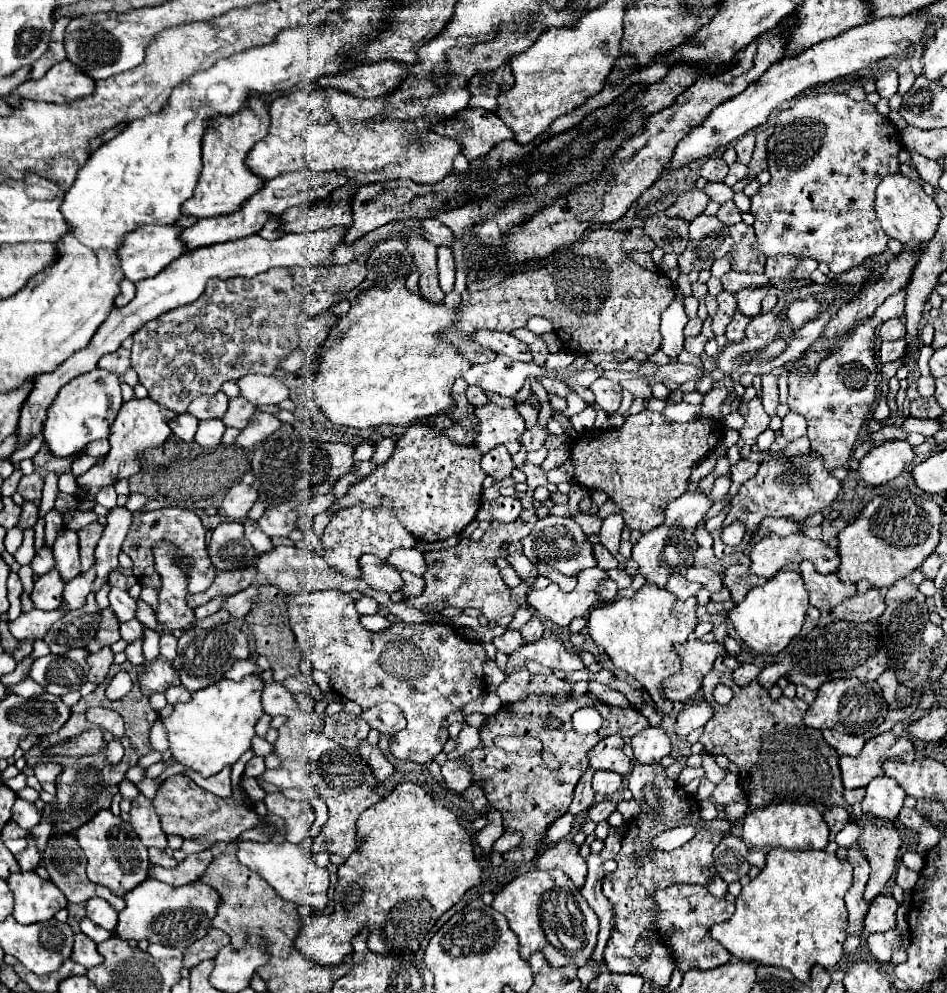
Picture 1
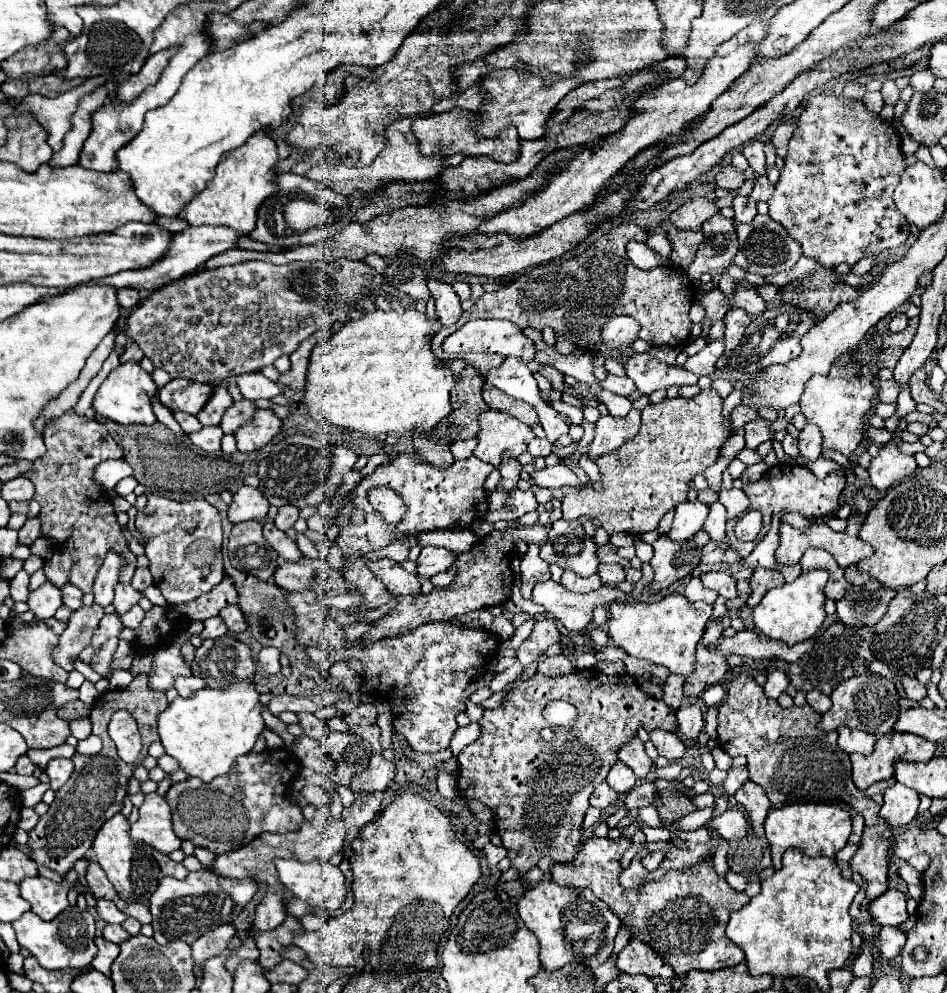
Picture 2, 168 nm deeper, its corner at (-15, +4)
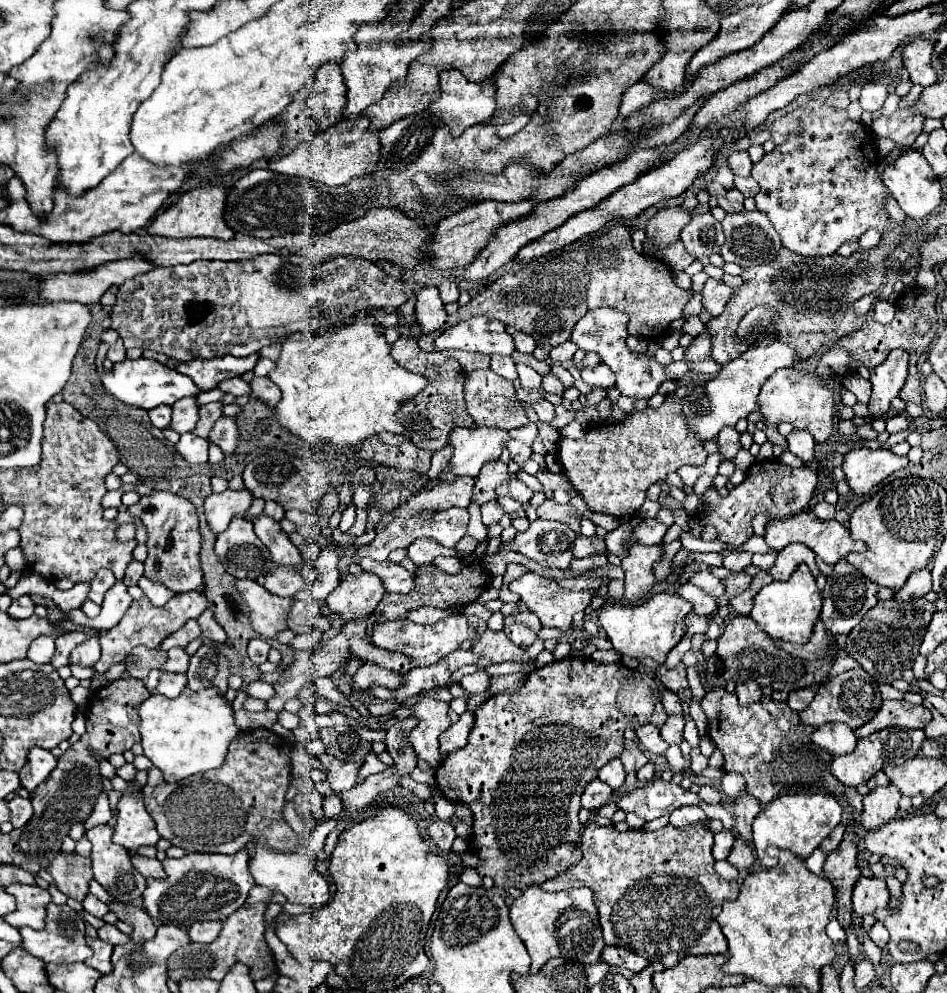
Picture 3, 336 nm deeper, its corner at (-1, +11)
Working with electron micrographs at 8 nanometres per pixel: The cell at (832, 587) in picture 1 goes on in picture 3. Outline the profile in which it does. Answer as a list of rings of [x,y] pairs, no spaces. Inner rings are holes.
[[[790,544],[784,550],[778,552],[776,564],[772,566],[770,574],[774,576],[774,580],[788,580],[799,564],[808,564],[808,568],[812,570],[814,578],[820,576],[820,568],[816,566],[816,554],[806,546],[806,544]]]

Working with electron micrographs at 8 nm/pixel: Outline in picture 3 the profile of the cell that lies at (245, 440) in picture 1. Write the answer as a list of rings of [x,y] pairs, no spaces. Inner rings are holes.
[[[222,416],[212,432],[210,432],[210,438],[214,444],[218,444],[222,448],[224,454],[232,454],[240,442],[240,430],[238,430],[238,424],[234,418],[228,418],[228,416]]]

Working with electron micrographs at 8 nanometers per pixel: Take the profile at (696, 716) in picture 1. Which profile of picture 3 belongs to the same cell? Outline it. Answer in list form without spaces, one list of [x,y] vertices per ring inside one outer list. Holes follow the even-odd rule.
[[[670,714],[666,724],[660,728],[660,734],[668,744],[680,744],[682,742],[682,730],[684,730],[684,716],[682,714]]]

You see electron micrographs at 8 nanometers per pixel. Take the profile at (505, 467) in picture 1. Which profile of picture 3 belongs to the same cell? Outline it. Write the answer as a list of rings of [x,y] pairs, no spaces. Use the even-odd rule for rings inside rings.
[[[500,460],[486,462],[486,466],[480,470],[480,474],[476,478],[472,500],[478,502],[478,504],[494,500],[496,488],[500,484],[506,484],[508,480],[510,480],[510,474],[508,474],[508,466],[506,464],[502,464]]]

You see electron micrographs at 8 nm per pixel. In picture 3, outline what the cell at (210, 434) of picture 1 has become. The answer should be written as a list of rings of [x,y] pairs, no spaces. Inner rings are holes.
[[[186,432],[180,436],[176,450],[192,464],[208,460],[208,440],[198,438],[194,432]]]

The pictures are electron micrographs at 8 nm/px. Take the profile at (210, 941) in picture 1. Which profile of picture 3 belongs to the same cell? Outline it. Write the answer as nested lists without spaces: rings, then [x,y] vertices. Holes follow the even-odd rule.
[[[212,920],[212,922],[196,922],[188,928],[188,936],[192,942],[198,944],[210,944],[216,940],[216,936],[222,930],[222,922],[220,920]]]

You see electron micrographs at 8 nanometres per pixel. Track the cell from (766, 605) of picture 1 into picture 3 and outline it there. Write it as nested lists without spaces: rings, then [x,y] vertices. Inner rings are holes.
[[[802,564],[786,582],[774,580],[756,594],[750,618],[756,620],[756,624],[770,638],[778,638],[778,640],[786,640],[786,642],[794,642],[794,644],[804,644],[804,642],[808,642],[808,638],[812,634],[812,626],[814,626],[816,618],[820,616],[820,610],[822,610],[820,590],[816,586],[814,576],[808,570],[808,566]]]

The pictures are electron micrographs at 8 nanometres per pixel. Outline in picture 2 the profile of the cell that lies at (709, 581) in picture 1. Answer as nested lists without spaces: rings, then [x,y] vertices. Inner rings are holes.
[[[710,571],[710,573],[702,575],[702,583],[704,583],[704,587],[716,591],[718,595],[722,595],[722,597],[726,597],[726,599],[738,597],[736,579],[734,579],[732,575],[728,575],[728,573],[724,573],[724,571],[720,571],[720,573]]]

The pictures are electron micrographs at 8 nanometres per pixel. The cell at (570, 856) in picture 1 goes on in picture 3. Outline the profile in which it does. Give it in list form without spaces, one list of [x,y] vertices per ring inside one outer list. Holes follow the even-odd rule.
[[[590,822],[580,838],[582,860],[570,870],[546,880],[546,884],[540,886],[546,892],[560,892],[578,886],[590,888],[594,892],[594,902],[600,914],[606,946],[622,946],[640,954],[648,962],[660,962],[664,968],[672,968],[684,956],[708,956],[728,952],[728,944],[716,922],[716,916],[720,914],[724,900],[738,898],[740,886],[716,874],[712,844],[712,830],[704,826],[664,826],[656,832],[618,832],[612,824],[596,826],[594,822]]]

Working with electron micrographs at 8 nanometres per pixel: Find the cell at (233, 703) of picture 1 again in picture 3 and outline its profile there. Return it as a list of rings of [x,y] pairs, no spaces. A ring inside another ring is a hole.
[[[216,686],[198,692],[186,688],[174,700],[168,700],[162,694],[152,694],[140,704],[138,714],[142,718],[140,744],[144,754],[158,770],[162,770],[166,782],[178,782],[192,774],[222,766],[228,744],[240,734],[234,724],[234,708],[224,694],[218,694]]]

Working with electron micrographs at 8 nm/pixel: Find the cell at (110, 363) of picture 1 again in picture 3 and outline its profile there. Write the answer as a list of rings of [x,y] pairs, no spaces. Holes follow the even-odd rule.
[[[118,340],[114,346],[110,346],[110,350],[108,350],[106,356],[108,356],[110,362],[122,362],[126,358],[126,348],[124,348],[122,340]]]

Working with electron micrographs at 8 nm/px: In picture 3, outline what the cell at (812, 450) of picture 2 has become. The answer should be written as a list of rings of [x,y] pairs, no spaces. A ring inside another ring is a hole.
[[[794,430],[786,438],[786,442],[788,442],[788,450],[794,456],[798,456],[802,462],[812,460],[812,456],[814,456],[814,438],[812,438],[810,432],[806,432],[806,430]]]

